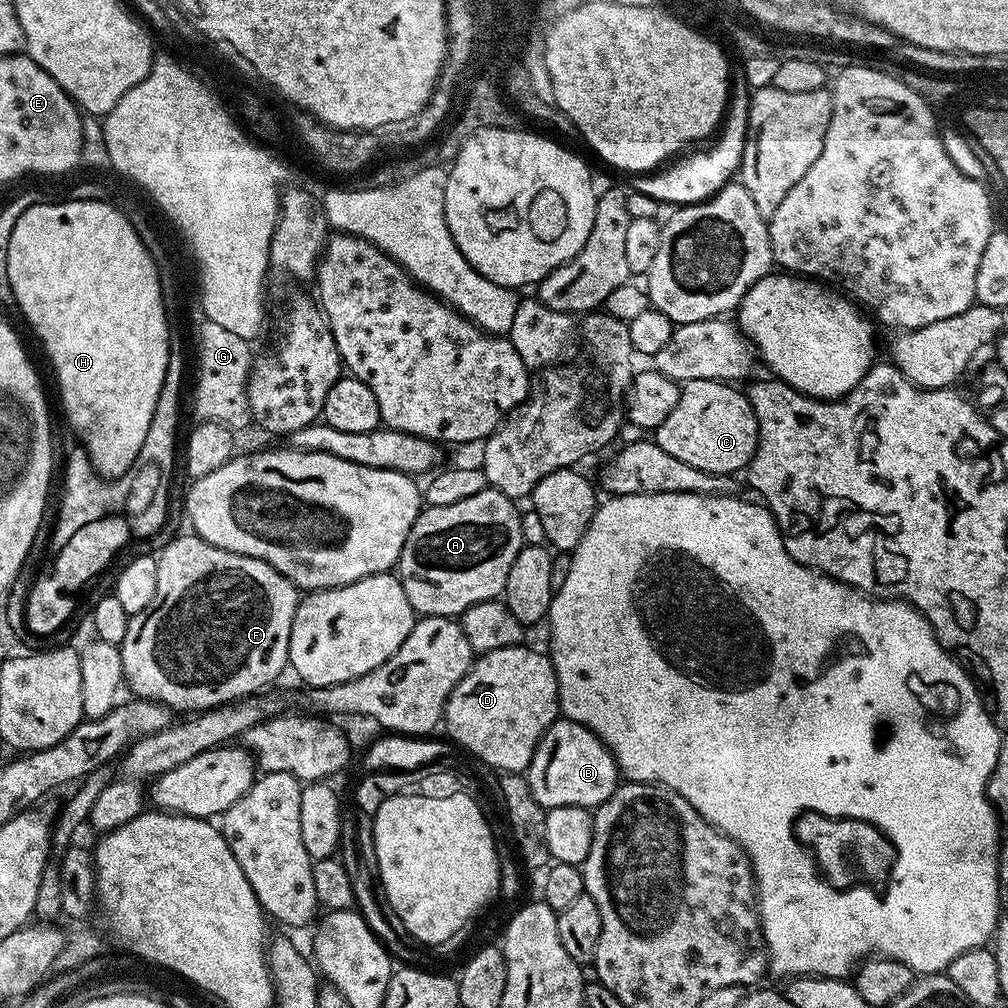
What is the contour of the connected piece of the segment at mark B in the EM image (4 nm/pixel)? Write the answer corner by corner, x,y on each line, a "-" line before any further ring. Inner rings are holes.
557,718
538,742
534,750
532,760
526,769
530,794
538,798
538,802
545,808
557,808
558,806
578,806
595,810
621,783
620,769
616,767
616,759
612,756
612,749
603,744
588,728
587,724
579,724
570,718

